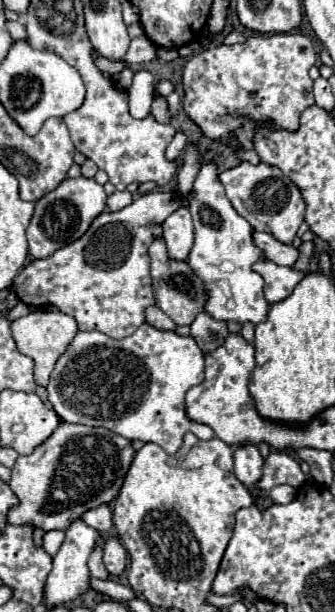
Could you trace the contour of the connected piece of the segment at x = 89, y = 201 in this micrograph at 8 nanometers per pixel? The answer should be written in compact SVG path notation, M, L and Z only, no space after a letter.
M87 177L65 179L57 189L53 189L35 203L35 213L27 229L29 255L33 259L47 259L61 247L77 241L89 229L91 221L105 211L105 201L107 195L95 179L87 179Z

